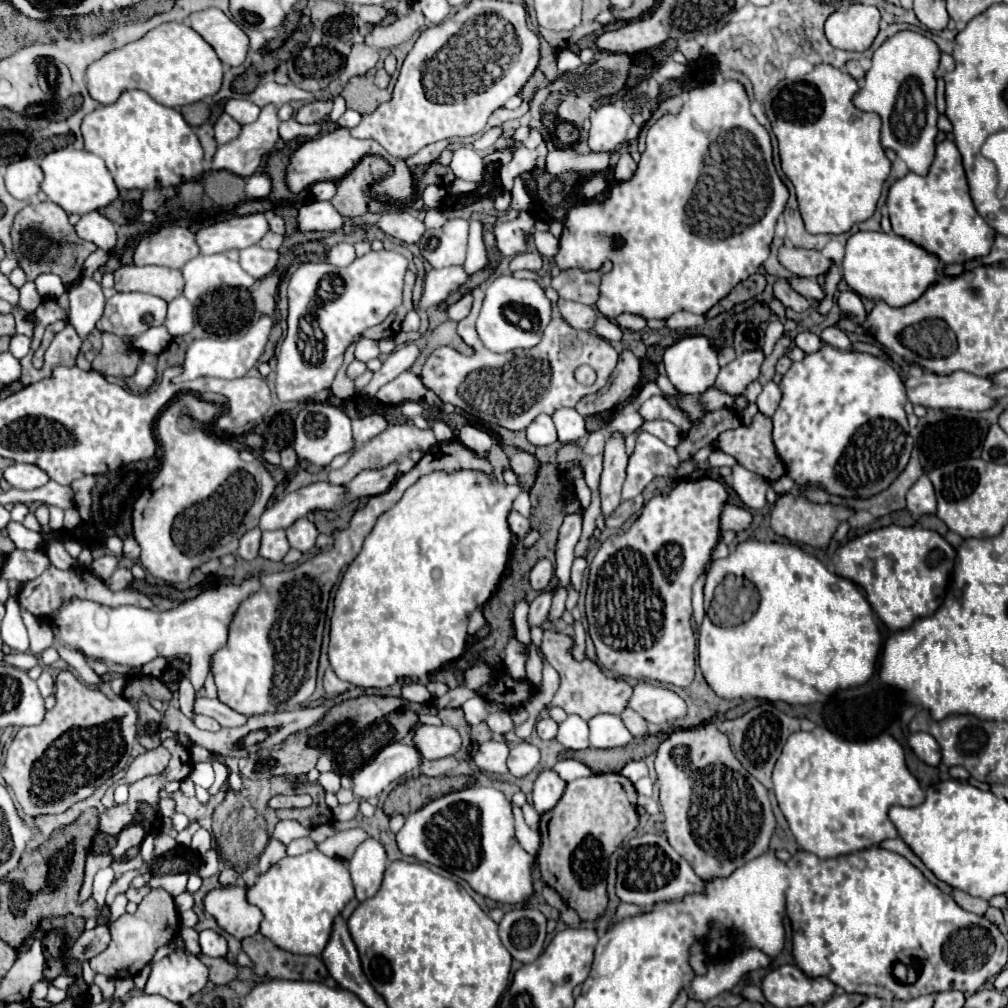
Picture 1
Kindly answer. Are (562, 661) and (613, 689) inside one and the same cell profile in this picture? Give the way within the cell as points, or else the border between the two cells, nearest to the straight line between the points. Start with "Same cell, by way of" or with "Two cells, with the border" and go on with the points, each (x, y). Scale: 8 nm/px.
Same cell, by way of (581, 688)

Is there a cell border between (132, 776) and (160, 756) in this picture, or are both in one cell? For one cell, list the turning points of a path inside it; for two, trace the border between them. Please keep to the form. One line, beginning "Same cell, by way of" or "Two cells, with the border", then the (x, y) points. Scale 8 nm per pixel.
Same cell, by way of (146, 765)

